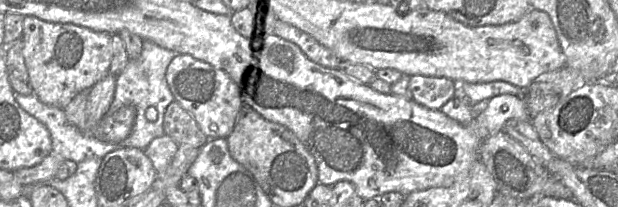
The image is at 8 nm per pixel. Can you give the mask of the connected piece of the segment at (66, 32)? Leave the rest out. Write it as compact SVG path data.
M35 16L23 20L23 56L33 93L44 104L64 109L81 91L109 74L111 35L71 23L54 23Z

